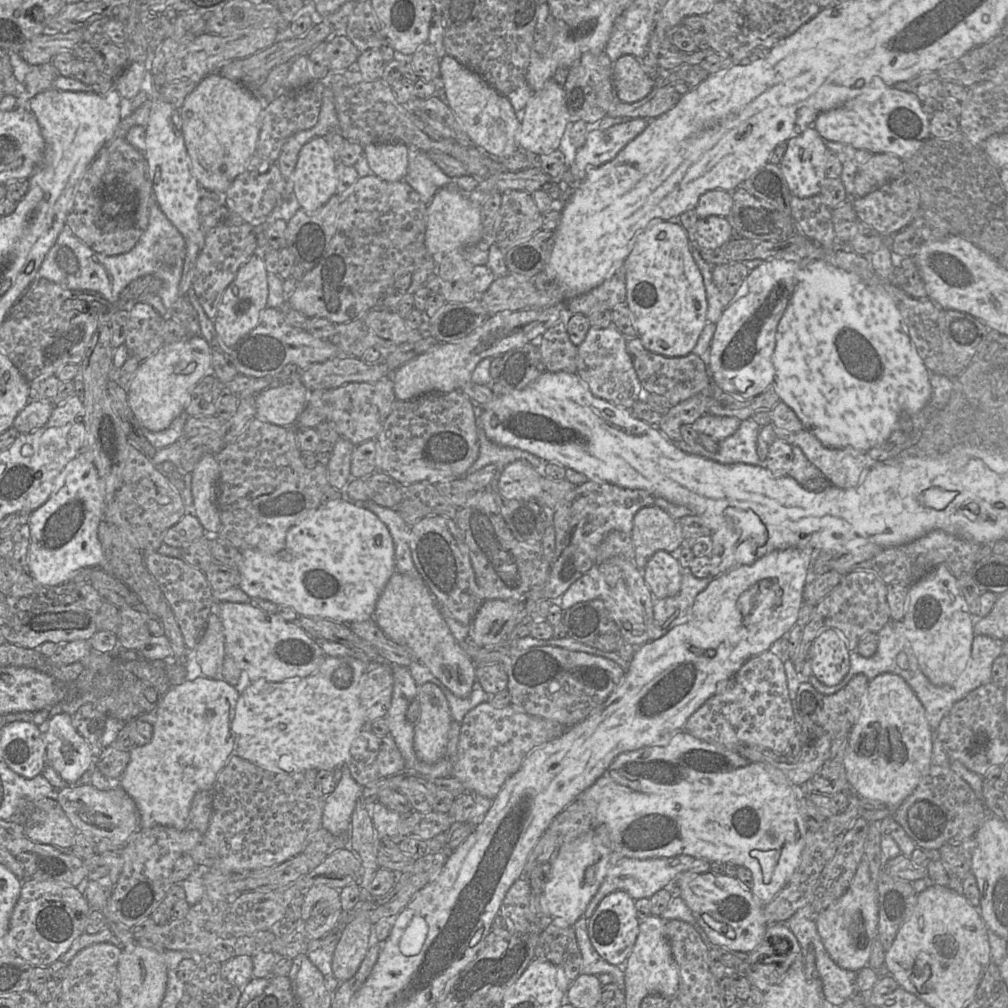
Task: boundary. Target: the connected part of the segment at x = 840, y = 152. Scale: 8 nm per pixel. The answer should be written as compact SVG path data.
M825 141L825 145L837 154L842 164L840 179L844 185L847 199L853 204L856 197L854 188L855 175L873 154L867 150L856 149L840 142Z

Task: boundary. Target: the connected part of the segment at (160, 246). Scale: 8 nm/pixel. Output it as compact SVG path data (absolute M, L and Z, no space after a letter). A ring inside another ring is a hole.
M157 204L151 208L149 223L137 244L119 255L104 255L78 239L65 225L46 254L38 276L69 290L96 292L110 303L118 303L121 292L135 279L152 275L161 281L180 283L185 257L185 239Z

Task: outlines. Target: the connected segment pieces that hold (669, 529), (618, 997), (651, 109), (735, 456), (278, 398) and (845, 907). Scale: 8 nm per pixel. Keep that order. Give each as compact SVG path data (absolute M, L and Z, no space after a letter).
M656 505L645 506L636 513L631 538L635 550L634 563L640 570L657 551L673 552L684 543L679 521Z
M580 917L573 925L581 952L580 974L610 974L616 984L614 1000L625 1005L625 974L622 966L612 965L604 960L594 949L587 931L588 919Z
M671 85L654 87L645 98L638 102L625 103L615 100L608 116L653 120L669 111L677 103L680 96Z
M753 419L741 420L734 434L720 441L716 452L708 451L701 443L687 443L681 439L675 443L682 451L705 457L722 464L744 463L765 467L765 461L757 454L757 437L761 426Z
M300 380L282 381L255 396L256 416L275 425L293 427L309 391Z
M865 855L845 894L836 902L817 914L816 926L821 941L830 957L843 969L858 972L869 963L872 944L878 936L877 885L871 878L868 860Z

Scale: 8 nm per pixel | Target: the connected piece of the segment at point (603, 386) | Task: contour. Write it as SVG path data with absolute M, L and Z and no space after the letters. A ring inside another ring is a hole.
M613 325L608 328L590 327L584 341L577 346L577 374L596 397L609 401L617 406L631 409L641 399L643 388L627 351L627 338Z

